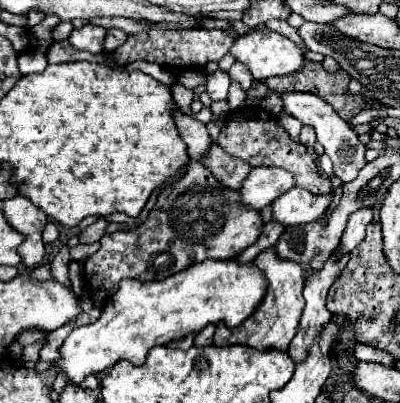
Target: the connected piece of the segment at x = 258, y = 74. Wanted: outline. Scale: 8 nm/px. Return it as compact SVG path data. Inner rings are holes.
M269 29L241 35L229 53L235 61L249 67L255 81L265 81L275 75L289 75L303 65L303 49L291 39Z

